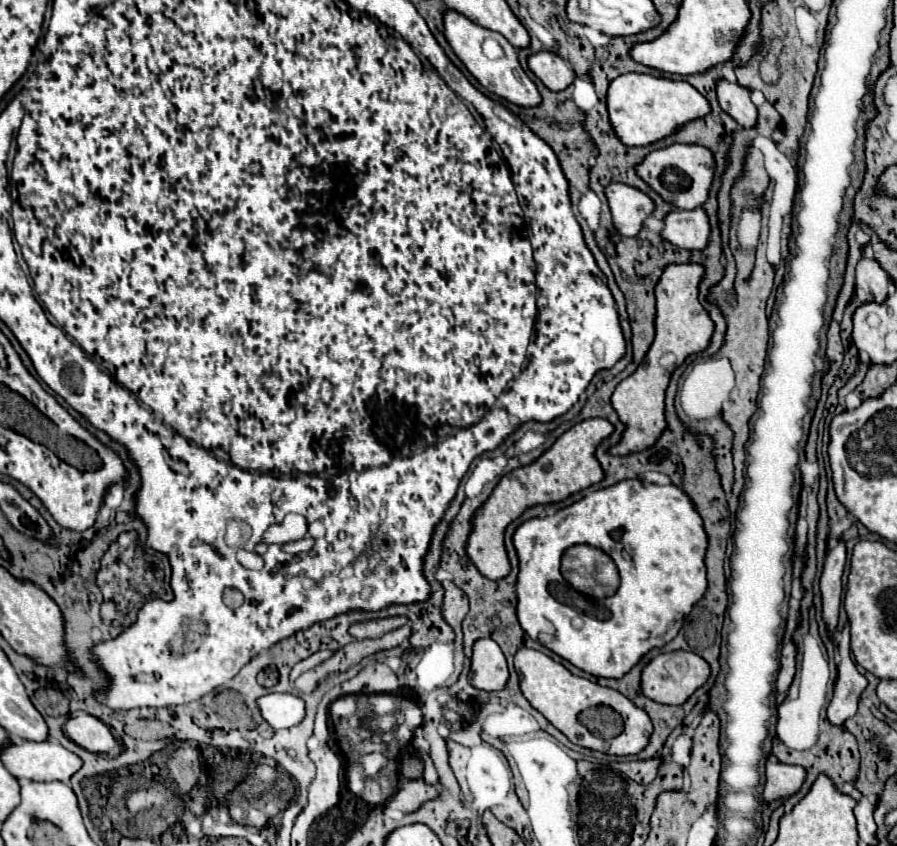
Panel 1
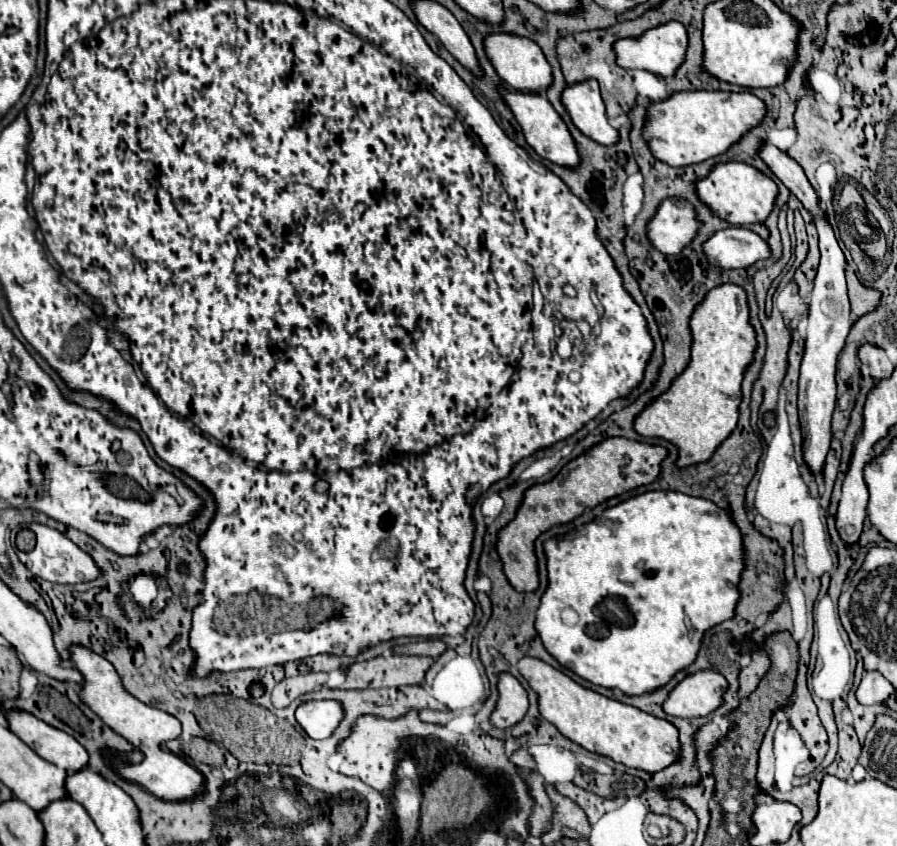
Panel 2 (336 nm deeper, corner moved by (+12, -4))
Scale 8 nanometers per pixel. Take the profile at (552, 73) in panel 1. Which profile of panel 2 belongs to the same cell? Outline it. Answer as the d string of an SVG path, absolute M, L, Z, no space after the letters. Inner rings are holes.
M597 80L579 82L579 86L567 86L563 92L563 104L573 124L585 136L601 146L613 146L619 142L619 130L615 130L607 120Z

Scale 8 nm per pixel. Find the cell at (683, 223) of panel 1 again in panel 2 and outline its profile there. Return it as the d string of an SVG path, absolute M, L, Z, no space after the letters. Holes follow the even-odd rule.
M725 228L713 234L703 250L711 264L719 268L749 268L771 256L769 244L749 228Z

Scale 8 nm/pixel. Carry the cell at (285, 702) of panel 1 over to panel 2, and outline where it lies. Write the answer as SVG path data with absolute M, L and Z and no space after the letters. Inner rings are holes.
M339 700L305 702L295 712L301 728L315 740L329 738L343 720L343 706Z

